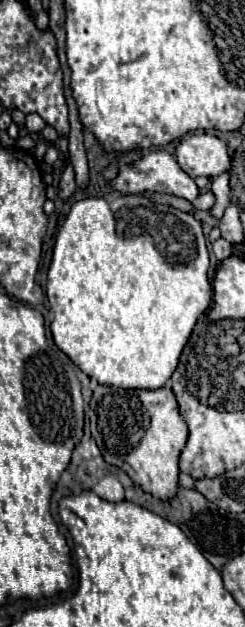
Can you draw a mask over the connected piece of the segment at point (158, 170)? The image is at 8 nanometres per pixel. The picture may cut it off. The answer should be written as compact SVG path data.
M154 150L146 156L142 156L138 162L134 162L130 166L122 166L118 176L114 178L112 186L122 194L140 194L140 192L148 190L148 192L164 192L164 194L182 196L190 202L200 194L196 182L178 166L176 158L170 156L166 150Z

